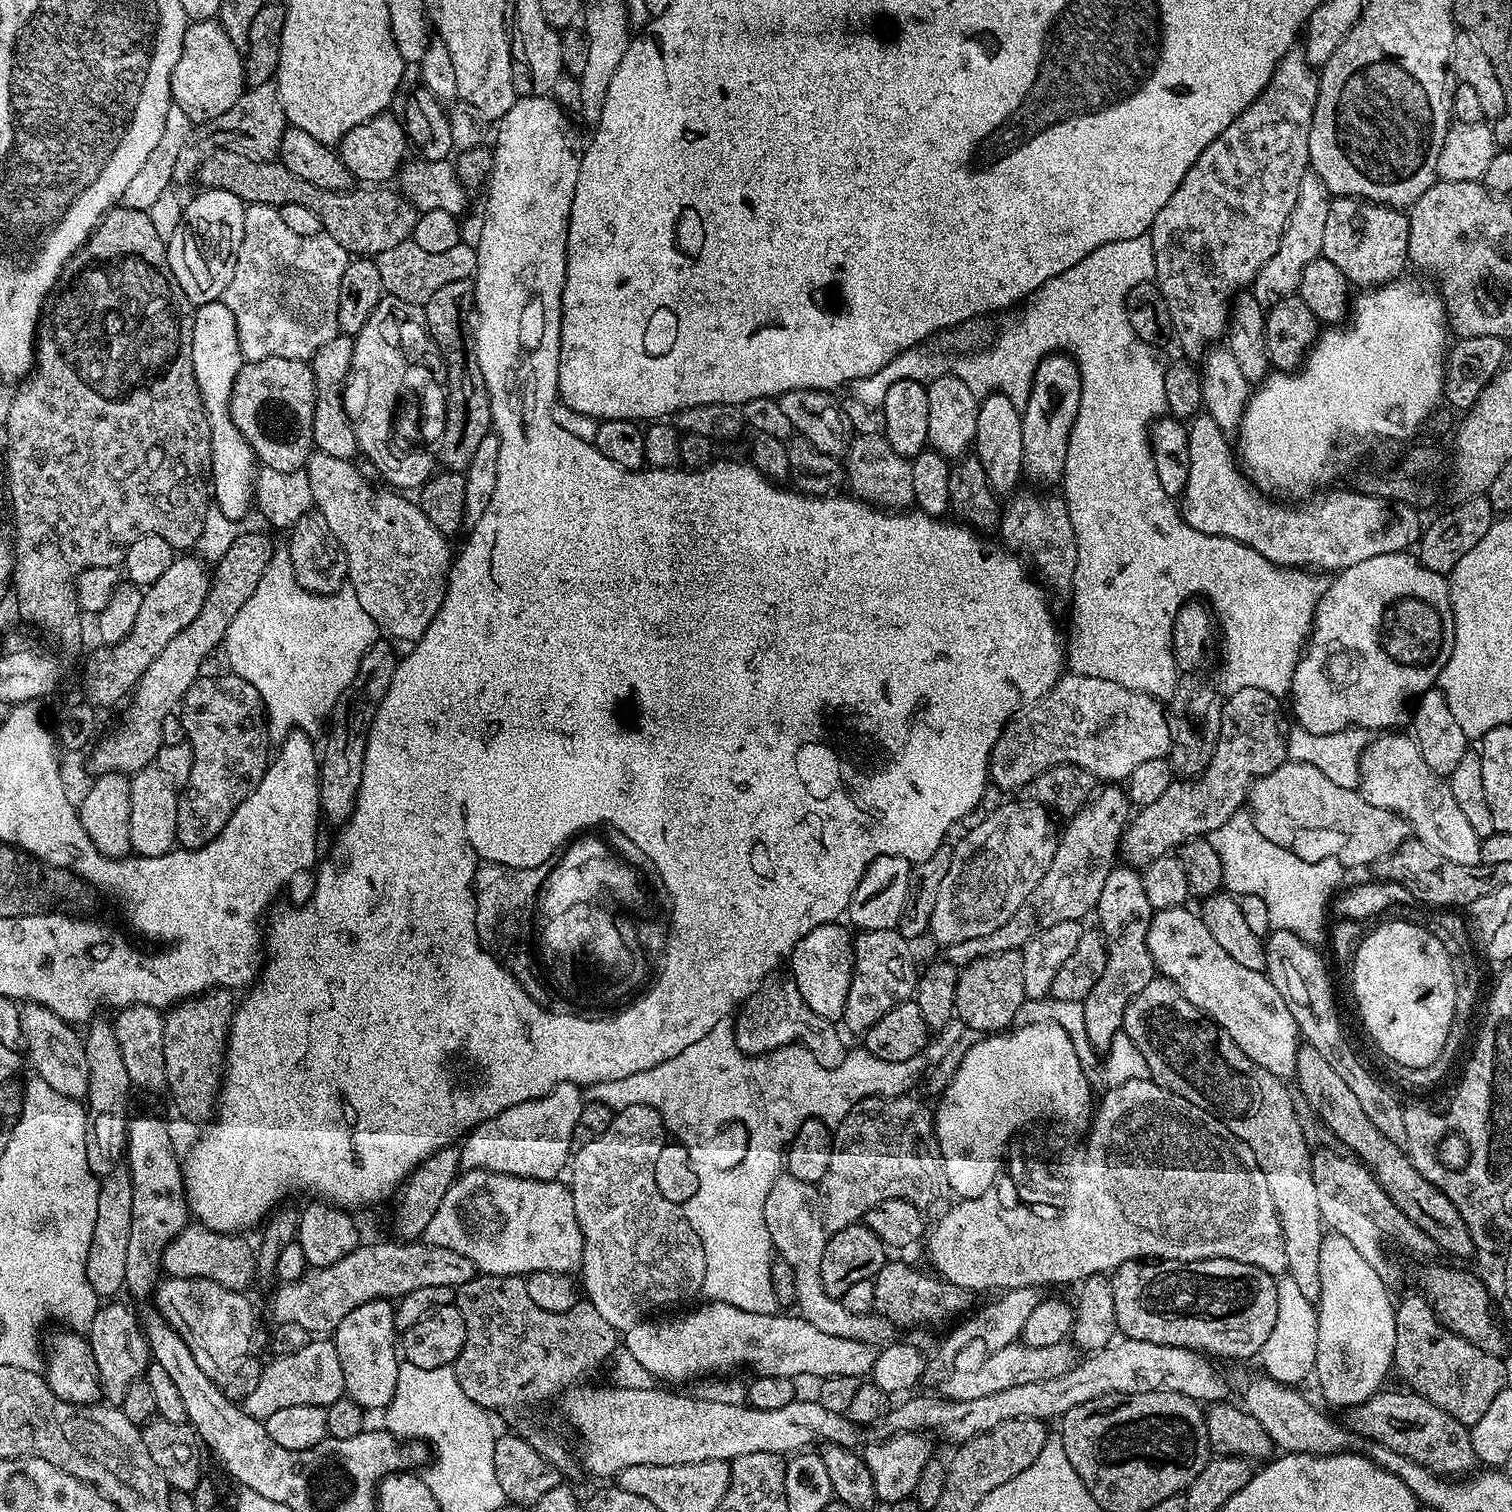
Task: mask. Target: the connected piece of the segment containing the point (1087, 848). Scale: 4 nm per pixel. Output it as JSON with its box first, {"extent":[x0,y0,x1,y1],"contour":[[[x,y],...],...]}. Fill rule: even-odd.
{"extent":[990,786,1134,952],"contour":[[[1120,786],[1101,787],[1088,803],[1083,804],[1079,811],[1065,823],[1068,825],[1059,833],[1054,858],[1046,874],[1042,874],[1042,882],[1034,886],[1027,902],[1018,906],[1018,910],[1014,910],[1010,922],[1005,922],[1003,926],[998,926],[998,930],[994,930],[990,938],[990,944],[993,944],[991,947],[997,952],[1014,952],[1023,949],[1024,943],[1032,939],[1041,928],[1049,928],[1058,922],[1067,920],[1083,921],[1084,915],[1087,912],[1089,915],[1095,909],[1098,898],[1102,894],[1102,886],[1106,886],[1106,878],[1117,863],[1120,837],[1128,827],[1133,812],[1134,805],[1128,799],[1127,791]]]}

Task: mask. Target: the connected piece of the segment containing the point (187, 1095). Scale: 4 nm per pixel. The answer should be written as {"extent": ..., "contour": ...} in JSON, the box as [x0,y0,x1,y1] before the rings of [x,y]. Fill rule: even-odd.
{"extent":[163,988,232,1120],"contour":[[[210,988],[199,996],[173,1004],[163,1013],[166,1092],[172,1095],[173,1106],[188,1120],[213,1119],[224,1075],[228,1027],[232,1025],[232,996],[229,989]]]}

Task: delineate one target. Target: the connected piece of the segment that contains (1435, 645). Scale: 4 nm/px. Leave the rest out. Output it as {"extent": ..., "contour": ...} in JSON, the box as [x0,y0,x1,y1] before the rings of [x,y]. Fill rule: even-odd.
{"extent":[1290,551,1454,736],"contour":[[[1407,551],[1390,553],[1390,554],[1381,554],[1376,558],[1369,558],[1364,562],[1360,562],[1358,565],[1350,566],[1345,568],[1335,577],[1337,579],[1333,584],[1329,583],[1324,589],[1324,596],[1320,600],[1320,604],[1317,606],[1315,620],[1312,624],[1311,635],[1308,636],[1306,643],[1303,645],[1302,651],[1299,653],[1299,660],[1296,664],[1296,669],[1293,672],[1293,680],[1290,691],[1290,699],[1292,698],[1292,708],[1290,704],[1290,712],[1294,717],[1296,715],[1295,723],[1310,730],[1312,734],[1318,734],[1319,736],[1325,736],[1326,734],[1334,734],[1335,732],[1340,732],[1346,727],[1354,728],[1366,728],[1369,730],[1375,730],[1375,728],[1384,728],[1380,730],[1396,730],[1399,724],[1407,725],[1410,720],[1410,709],[1413,707],[1415,701],[1419,700],[1422,693],[1424,693],[1428,688],[1433,687],[1439,681],[1440,671],[1446,666],[1446,662],[1450,662],[1450,654],[1454,650],[1454,614],[1452,613],[1452,603],[1450,602],[1450,590],[1448,589],[1448,581],[1446,579],[1445,573],[1435,572],[1430,570],[1425,564],[1420,563],[1419,559],[1415,555],[1409,554]]]}

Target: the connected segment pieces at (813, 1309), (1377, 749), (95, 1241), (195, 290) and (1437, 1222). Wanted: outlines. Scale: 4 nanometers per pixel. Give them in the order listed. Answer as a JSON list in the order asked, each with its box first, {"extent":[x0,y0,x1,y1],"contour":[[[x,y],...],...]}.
[{"extent":[764,1174,894,1346],"contour":[[[782,1174],[774,1182],[774,1186],[770,1186],[764,1217],[775,1255],[785,1260],[790,1265],[790,1270],[794,1270],[795,1307],[803,1320],[810,1322],[810,1326],[815,1326],[817,1330],[834,1334],[834,1338],[867,1340],[869,1344],[877,1346],[893,1339],[894,1325],[889,1320],[875,1314],[850,1314],[850,1310],[846,1310],[846,1306],[842,1306],[837,1297],[826,1294],[826,1286],[822,1286],[822,1250],[828,1236],[822,1222],[820,1190],[817,1185]]]},{"extent":[1358,734,1481,866],"contour":[[[1384,734],[1381,740],[1373,739],[1360,755],[1360,783],[1358,791],[1370,802],[1370,806],[1378,806],[1398,814],[1408,823],[1411,835],[1422,841],[1434,854],[1442,854],[1442,858],[1450,858],[1450,862],[1458,862],[1462,866],[1474,866],[1480,863],[1481,836],[1474,834],[1470,821],[1462,815],[1458,802],[1454,802],[1454,794],[1450,790],[1447,779],[1439,776],[1430,766],[1426,766],[1426,758],[1422,758],[1422,750],[1418,750],[1415,739],[1411,735]]]},{"extent":[86,1166,134,1298],"contour":[[[117,1166],[111,1174],[100,1180],[98,1218],[94,1218],[94,1238],[90,1238],[90,1250],[86,1258],[86,1278],[101,1298],[115,1297],[112,1295],[124,1288],[126,1245],[130,1239],[130,1210],[133,1203],[134,1188],[130,1186],[128,1169]]]},{"extent":[166,188,244,306],"contour":[[[209,188],[200,190],[200,193],[192,201],[183,205],[181,221],[174,231],[174,236],[166,242],[168,250],[168,265],[186,298],[194,306],[209,304],[223,297],[230,278],[234,278],[234,262],[238,262],[238,246],[242,246],[242,234],[244,233],[244,201],[226,190]]]},{"extent":[1294,1042,1474,1256],"contour":[[[1307,1042],[1301,1043],[1296,1055],[1296,1075],[1294,1083],[1300,1087],[1300,1092],[1304,1095],[1304,1100],[1320,1115],[1321,1120],[1328,1126],[1329,1130],[1345,1144],[1345,1149],[1351,1150],[1365,1164],[1386,1190],[1386,1194],[1414,1222],[1425,1234],[1435,1242],[1437,1249],[1441,1253],[1449,1252],[1452,1256],[1473,1255],[1474,1249],[1470,1230],[1458,1214],[1454,1202],[1446,1198],[1412,1164],[1412,1159],[1408,1157],[1407,1151],[1401,1145],[1390,1142],[1388,1138],[1376,1126],[1366,1118],[1366,1113],[1362,1111],[1362,1106],[1358,1103],[1358,1097],[1354,1090],[1346,1086],[1346,1082],[1339,1076],[1338,1070],[1326,1062],[1323,1054],[1318,1054],[1314,1046]]]}]

